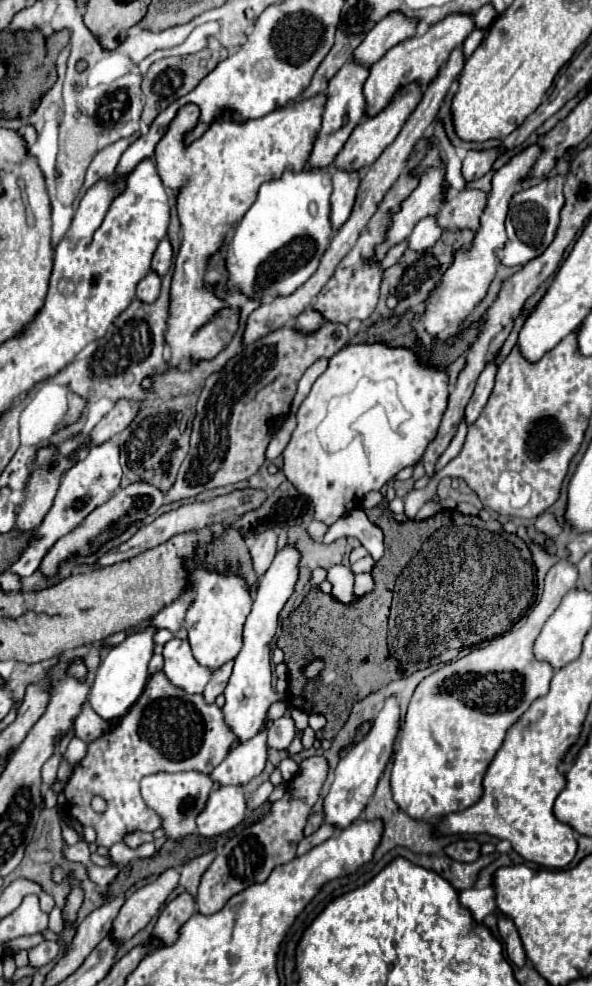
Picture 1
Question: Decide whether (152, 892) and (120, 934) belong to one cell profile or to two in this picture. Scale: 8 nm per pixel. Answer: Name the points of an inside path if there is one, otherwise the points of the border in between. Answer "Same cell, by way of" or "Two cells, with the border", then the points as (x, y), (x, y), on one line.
Same cell, by way of (129, 911), (121, 930)

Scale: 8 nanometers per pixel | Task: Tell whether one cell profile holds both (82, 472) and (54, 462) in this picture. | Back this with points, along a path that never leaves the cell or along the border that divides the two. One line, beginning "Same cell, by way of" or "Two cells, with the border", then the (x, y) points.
Two cells, with the border (34, 532), (34, 530), (37, 530), (37, 527), (41, 526), (43, 519), (51, 510), (63, 477), (71, 467), (74, 467), (91, 450), (92, 444)

